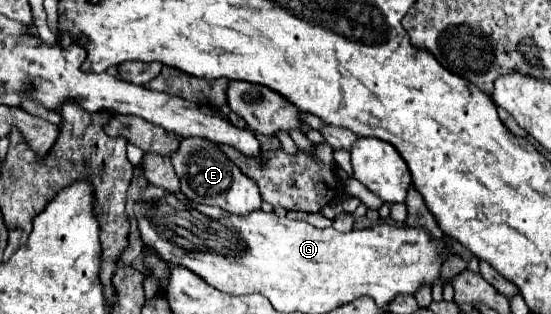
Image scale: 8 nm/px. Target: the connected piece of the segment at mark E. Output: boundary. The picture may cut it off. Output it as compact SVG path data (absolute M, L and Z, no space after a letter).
M201 137L181 139L179 151L171 155L171 161L173 161L177 177L181 179L181 191L191 201L221 207L227 213L235 213L235 215L243 215L243 213L261 209L261 195L259 195L255 181L251 181L247 175L243 175L241 169L235 163L231 163L217 149L215 143L201 139Z

